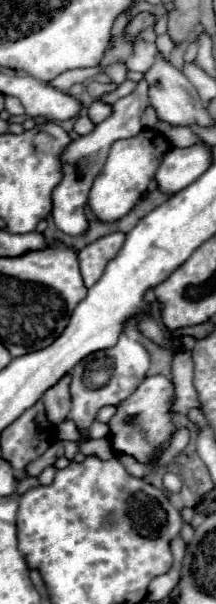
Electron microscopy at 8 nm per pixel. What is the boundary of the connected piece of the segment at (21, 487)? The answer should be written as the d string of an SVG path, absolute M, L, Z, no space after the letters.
M24 470L18 471L17 474L21 476L21 479L20 481L18 481L17 488L16 488L17 495L22 495L29 488L33 488L39 485L38 478L26 476Z

